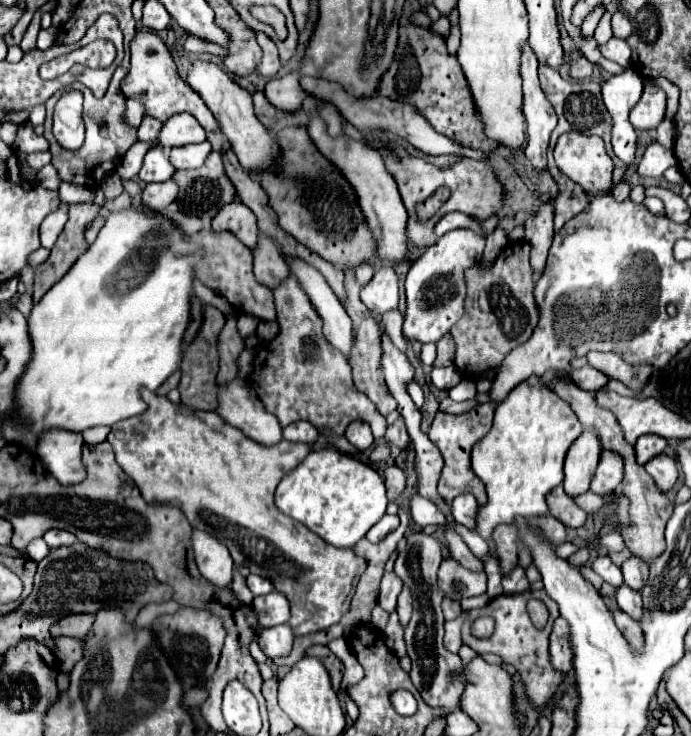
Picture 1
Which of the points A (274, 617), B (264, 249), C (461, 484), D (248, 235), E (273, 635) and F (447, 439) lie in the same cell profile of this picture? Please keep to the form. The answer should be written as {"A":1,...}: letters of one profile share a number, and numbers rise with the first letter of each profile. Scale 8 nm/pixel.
{"A":1,"B":2,"C":3,"D":4,"E":5,"F":3}

